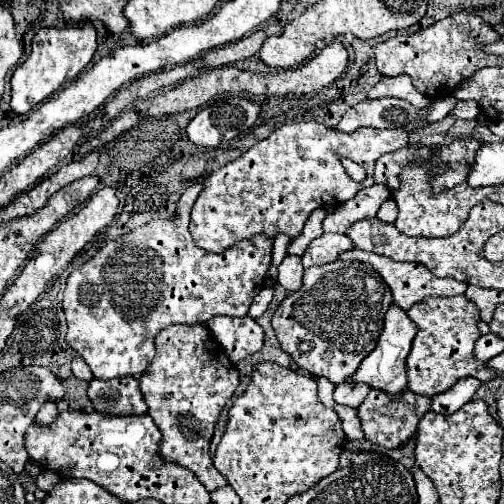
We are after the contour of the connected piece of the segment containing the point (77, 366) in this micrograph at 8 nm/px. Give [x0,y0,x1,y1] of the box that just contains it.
[72,356,92,380]

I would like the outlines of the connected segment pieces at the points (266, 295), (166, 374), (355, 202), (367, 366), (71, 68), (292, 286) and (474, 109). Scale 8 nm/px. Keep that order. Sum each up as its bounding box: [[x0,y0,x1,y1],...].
[[250,286,274,318],[140,324,240,492],[322,184,390,234],[348,304,416,394],[12,22,96,114],[276,256,302,292],[453,100,481,120]]

